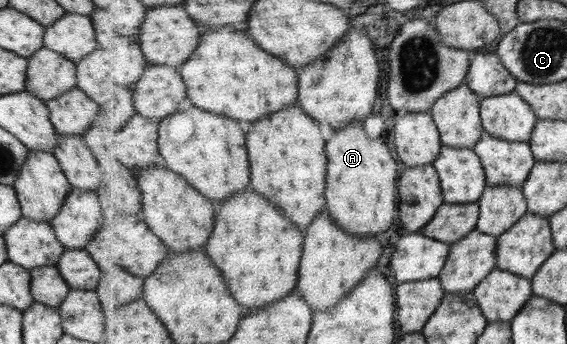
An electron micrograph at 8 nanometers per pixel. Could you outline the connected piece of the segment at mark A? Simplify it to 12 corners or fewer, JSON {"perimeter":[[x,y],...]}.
{"perimeter":[[363,122],[334,131],[327,212],[345,231],[385,233],[399,171]]}

